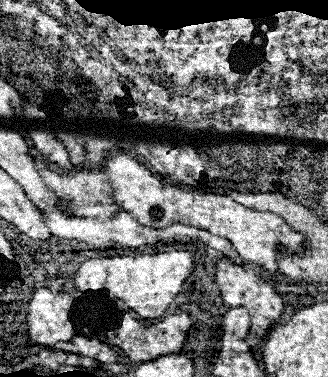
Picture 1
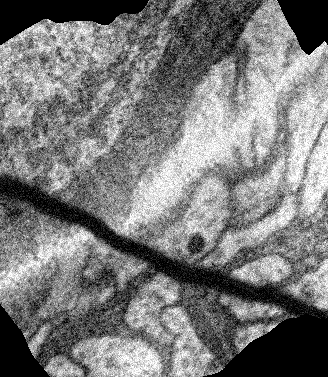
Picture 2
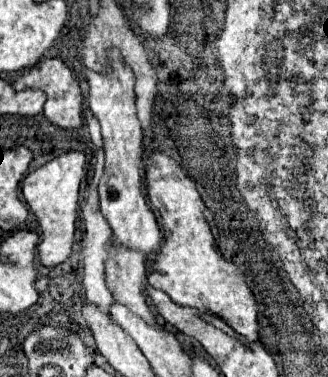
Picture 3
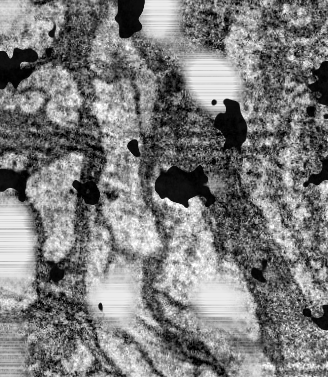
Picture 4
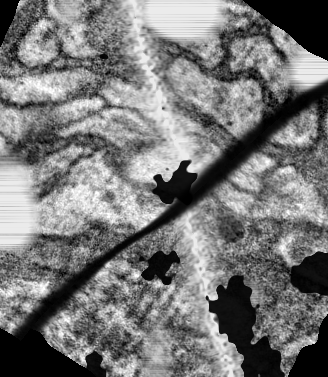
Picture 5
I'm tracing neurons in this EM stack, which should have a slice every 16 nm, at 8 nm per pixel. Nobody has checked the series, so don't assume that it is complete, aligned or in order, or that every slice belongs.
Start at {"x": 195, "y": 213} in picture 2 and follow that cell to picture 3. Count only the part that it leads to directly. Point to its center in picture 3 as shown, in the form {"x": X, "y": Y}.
{"x": 113, "y": 100}

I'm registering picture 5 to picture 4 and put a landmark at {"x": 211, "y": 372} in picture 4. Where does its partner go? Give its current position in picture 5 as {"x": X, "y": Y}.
{"x": 1, "y": 153}

